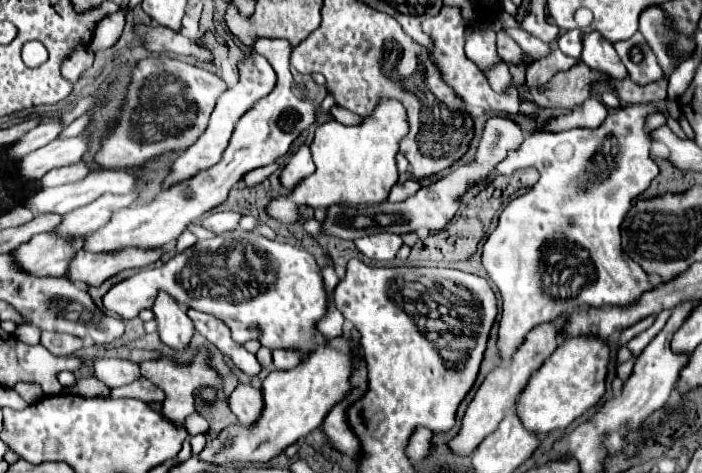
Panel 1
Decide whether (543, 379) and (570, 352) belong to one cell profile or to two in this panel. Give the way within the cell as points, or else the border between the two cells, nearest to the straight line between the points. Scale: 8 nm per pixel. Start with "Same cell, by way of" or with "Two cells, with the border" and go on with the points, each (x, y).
Same cell, by way of (560, 370)

